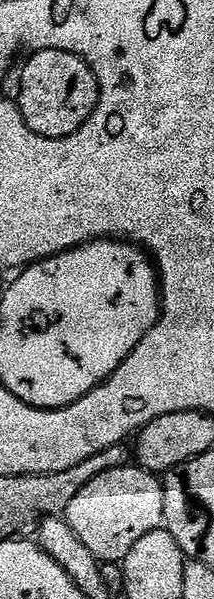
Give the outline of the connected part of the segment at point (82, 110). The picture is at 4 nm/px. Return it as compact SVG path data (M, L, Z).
M36 51L22 67L22 80L18 83L18 107L23 123L45 139L63 139L76 133L88 121L88 117L98 104L98 78L94 71L80 57L67 51Z

